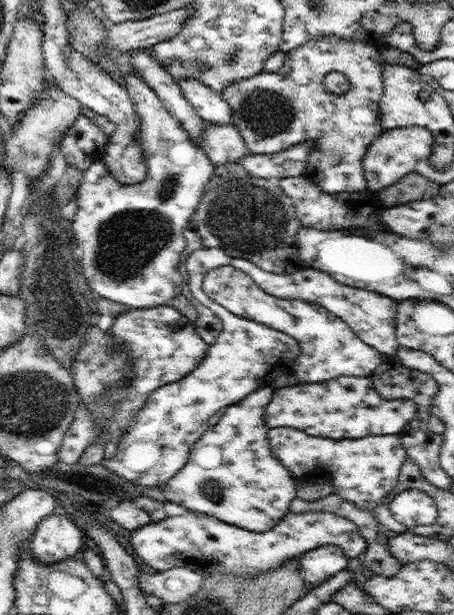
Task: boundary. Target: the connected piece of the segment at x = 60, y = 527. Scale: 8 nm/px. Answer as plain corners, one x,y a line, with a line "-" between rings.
50,514
36,527
31,539
32,557
40,564
57,564
67,558
74,558
85,544
86,537
80,528
68,518
68,514

